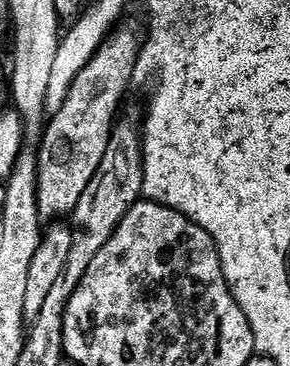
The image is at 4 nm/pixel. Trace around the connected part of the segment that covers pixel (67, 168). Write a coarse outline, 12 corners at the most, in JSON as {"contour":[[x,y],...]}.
{"contour":[[110,33],[48,119],[42,219],[72,215],[103,164],[142,39]]}

